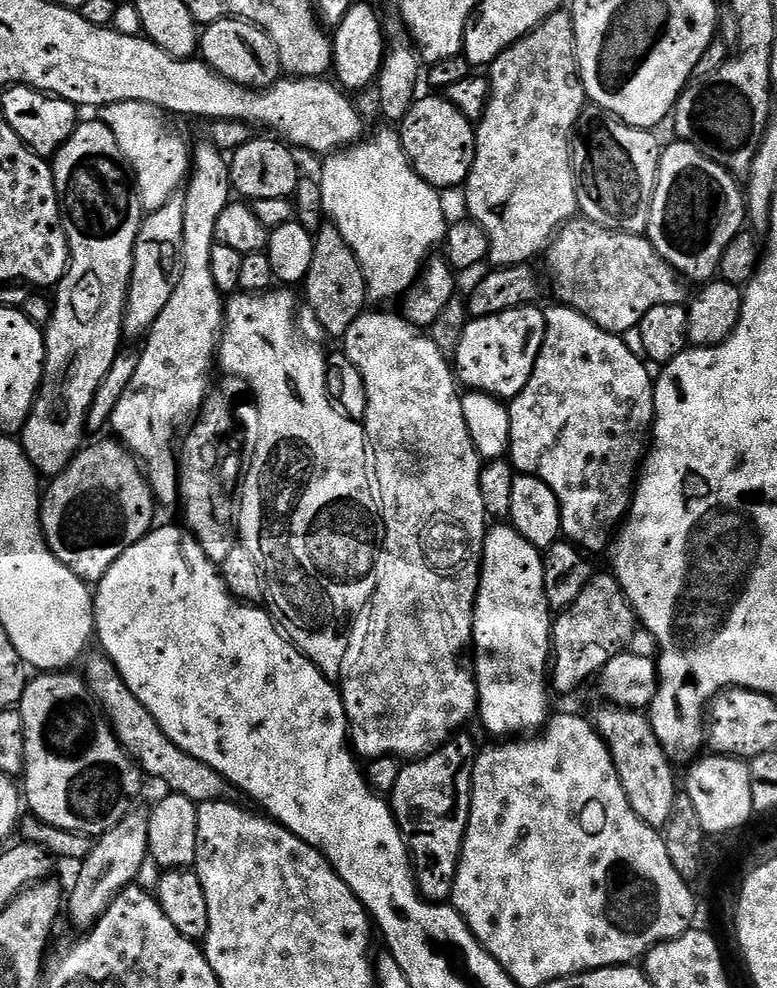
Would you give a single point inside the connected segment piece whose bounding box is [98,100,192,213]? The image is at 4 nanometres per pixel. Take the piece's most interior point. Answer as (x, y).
(159, 159)

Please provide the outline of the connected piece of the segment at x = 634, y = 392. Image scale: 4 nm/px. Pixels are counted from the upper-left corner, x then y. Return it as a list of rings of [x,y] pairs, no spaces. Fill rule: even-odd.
[[[555,306],[545,311],[546,334],[544,344],[540,348],[538,358],[534,362],[534,370],[530,374],[530,382],[508,404],[510,414],[510,446],[508,456],[510,463],[517,473],[526,476],[536,476],[550,490],[554,490],[554,498],[558,498],[560,507],[560,531],[571,543],[585,553],[600,552],[609,547],[610,537],[619,529],[622,521],[627,517],[629,508],[632,507],[634,489],[638,483],[638,473],[642,468],[642,461],[646,456],[646,449],[650,444],[650,433],[656,414],[656,397],[654,395],[654,376],[648,373],[649,365],[641,357],[630,354],[630,346],[626,346],[623,335],[607,332],[599,328],[590,318],[572,308]]]

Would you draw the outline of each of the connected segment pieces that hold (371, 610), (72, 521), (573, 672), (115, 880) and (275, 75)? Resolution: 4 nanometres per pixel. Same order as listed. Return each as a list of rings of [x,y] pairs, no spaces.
[[[368,310],[352,323],[350,330],[346,330],[342,344],[344,344],[342,345],[344,355],[350,358],[350,362],[354,362],[366,386],[368,401],[366,402],[366,414],[362,421],[364,445],[366,446],[364,465],[368,471],[368,488],[372,491],[373,498],[376,499],[376,510],[382,521],[382,547],[376,557],[374,573],[376,589],[372,592],[372,599],[351,621],[352,628],[350,624],[348,649],[346,658],[342,658],[338,687],[348,719],[350,744],[357,757],[368,760],[376,760],[379,756],[419,758],[445,743],[457,730],[463,729],[460,727],[471,716],[473,719],[478,712],[476,674],[474,660],[470,655],[472,615],[476,609],[476,595],[480,585],[480,560],[484,556],[484,537],[488,535],[490,527],[488,511],[486,506],[482,506],[482,490],[480,489],[482,461],[480,455],[474,450],[474,442],[470,442],[470,430],[466,430],[466,418],[462,418],[462,402],[460,401],[462,392],[458,387],[453,365],[449,357],[444,356],[435,345],[431,335],[425,334],[415,325],[408,323],[403,315],[387,316],[384,312]]]
[[[107,439],[81,448],[70,466],[47,485],[40,505],[48,549],[85,582],[99,582],[122,553],[147,536],[158,511],[136,457],[119,440]]]
[[[611,574],[593,575],[592,581],[578,598],[561,611],[552,622],[550,653],[550,684],[560,692],[572,692],[588,679],[595,677],[619,652],[625,651],[638,621],[636,610],[624,596],[616,577]]]
[[[133,810],[118,826],[114,826],[93,843],[88,857],[79,865],[76,885],[66,896],[66,916],[69,916],[80,930],[87,930],[100,919],[115,900],[119,892],[133,883],[132,880],[144,868],[148,854],[148,812]]]
[[[229,18],[207,25],[200,37],[199,51],[204,63],[209,64],[213,72],[244,88],[268,88],[282,76],[274,42],[270,42],[266,33],[247,20]]]

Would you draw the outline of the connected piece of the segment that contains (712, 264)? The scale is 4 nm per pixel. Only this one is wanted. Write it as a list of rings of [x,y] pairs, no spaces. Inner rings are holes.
[[[672,142],[661,151],[646,235],[685,281],[711,281],[720,271],[723,252],[745,224],[744,193],[737,177],[702,155],[693,144]]]

